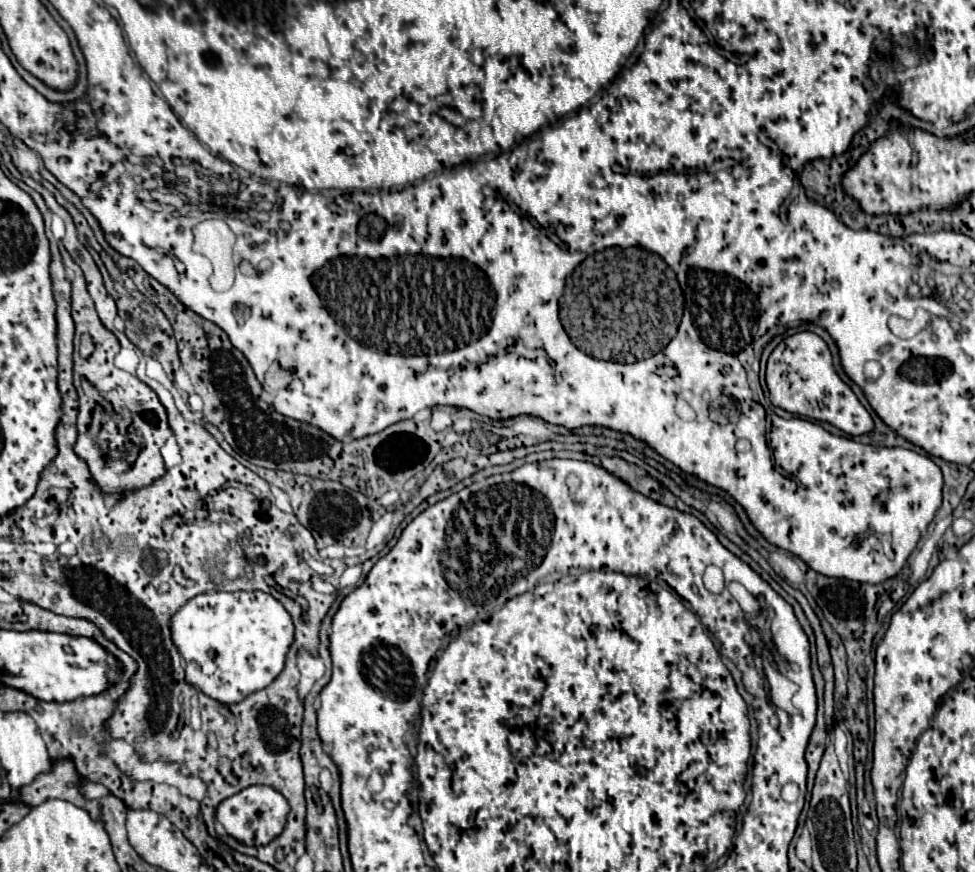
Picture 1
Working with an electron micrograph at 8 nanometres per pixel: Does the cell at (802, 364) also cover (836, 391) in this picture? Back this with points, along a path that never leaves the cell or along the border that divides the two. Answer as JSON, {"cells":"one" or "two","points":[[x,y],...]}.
{"cells":"one","points":[[821,378]]}

